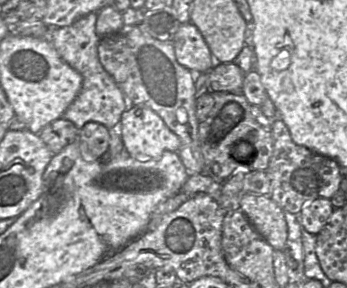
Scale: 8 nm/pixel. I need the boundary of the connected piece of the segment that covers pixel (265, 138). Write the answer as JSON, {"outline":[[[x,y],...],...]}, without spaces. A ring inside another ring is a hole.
{"outline":[[[212,92],[214,107],[205,121],[199,124],[199,141],[203,155],[203,172],[213,180],[224,183],[234,173],[265,171],[273,153],[273,135],[271,130],[261,126],[252,114],[251,104],[240,93]],[[239,141],[248,141],[255,149],[255,157],[249,164],[242,164],[232,155],[234,145]]]}

